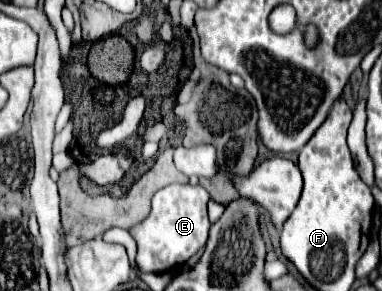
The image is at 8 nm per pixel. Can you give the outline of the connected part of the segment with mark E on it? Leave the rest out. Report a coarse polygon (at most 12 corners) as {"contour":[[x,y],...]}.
{"contour":[[176,185],[130,229],[140,271],[166,273],[206,245],[210,195]]}

